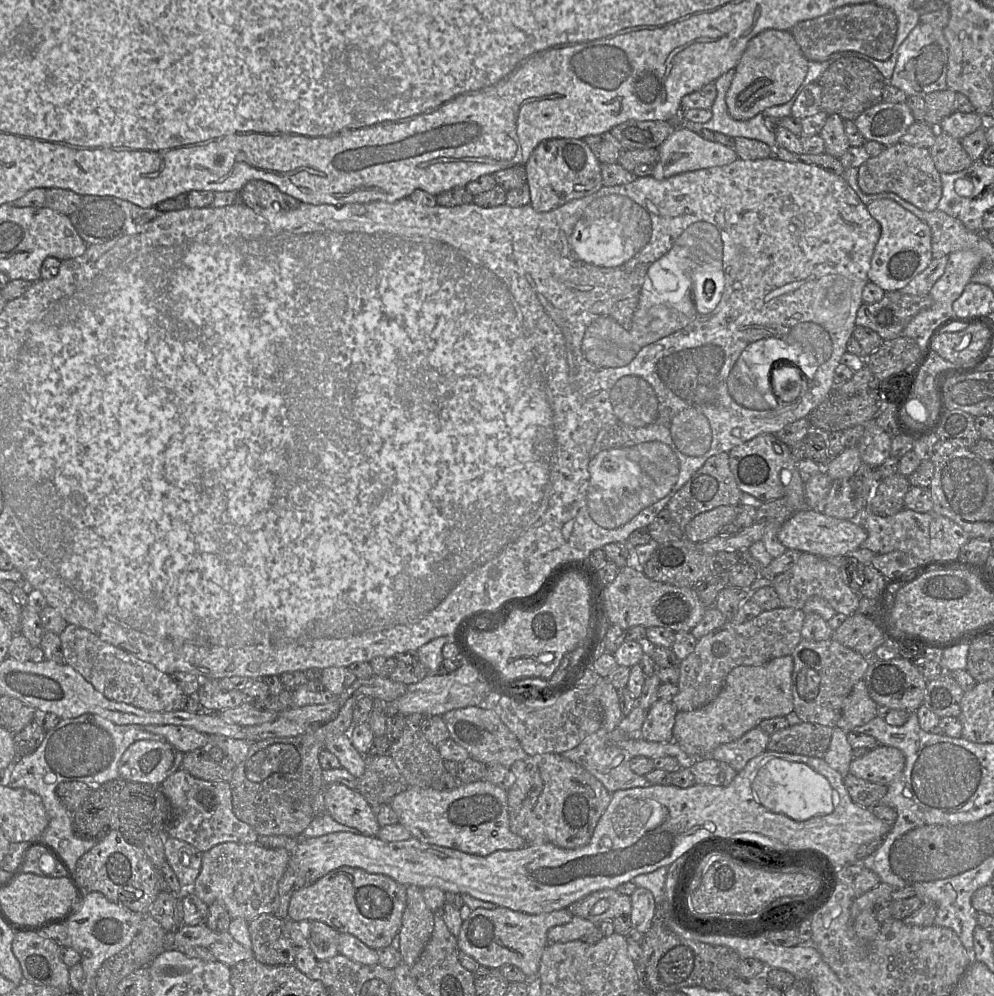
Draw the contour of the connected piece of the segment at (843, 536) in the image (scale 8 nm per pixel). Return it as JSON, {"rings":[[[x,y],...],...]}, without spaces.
{"rings":[[[802,509],[788,518],[778,531],[778,540],[789,550],[811,553],[823,558],[845,555],[857,550],[867,539],[867,531],[858,520],[842,520],[823,513],[820,509]]]}

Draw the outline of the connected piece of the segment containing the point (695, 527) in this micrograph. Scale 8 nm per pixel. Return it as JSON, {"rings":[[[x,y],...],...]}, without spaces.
{"rings":[[[721,506],[695,516],[685,527],[685,538],[702,543],[718,536],[719,530],[726,524],[734,523],[738,506]]]}

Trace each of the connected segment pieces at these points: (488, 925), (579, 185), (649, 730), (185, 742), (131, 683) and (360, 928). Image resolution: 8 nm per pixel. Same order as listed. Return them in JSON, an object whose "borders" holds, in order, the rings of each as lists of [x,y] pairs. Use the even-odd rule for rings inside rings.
{"borders":[[[[505,907],[495,909],[477,908],[462,922],[457,944],[460,951],[474,958],[481,966],[500,969],[511,964],[518,967],[528,978],[538,977],[540,960],[548,944],[548,931],[571,921],[568,908],[542,914],[527,914]]],[[[553,138],[540,142],[524,165],[526,185],[530,190],[529,205],[537,212],[557,207],[598,191],[603,187],[601,163],[590,147],[577,138]]],[[[658,699],[646,711],[640,737],[652,742],[673,741],[673,727],[677,712],[672,702]]],[[[142,725],[145,730],[164,737],[165,741],[182,753],[208,748],[209,736],[182,725]]],[[[68,624],[59,634],[64,663],[71,666],[106,698],[123,702],[146,711],[171,712],[182,710],[186,696],[172,676],[153,664],[101,640],[88,629]]],[[[340,867],[295,891],[288,907],[292,921],[320,921],[338,933],[355,936],[371,949],[388,947],[401,928],[407,887],[381,874]]]]}

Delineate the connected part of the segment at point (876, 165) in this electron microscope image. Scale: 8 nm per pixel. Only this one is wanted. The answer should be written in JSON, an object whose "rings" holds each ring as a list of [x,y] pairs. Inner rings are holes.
{"rings":[[[896,143],[858,168],[858,185],[865,194],[892,192],[917,208],[931,212],[937,209],[942,196],[941,174],[936,169],[930,151],[904,143]]]}

